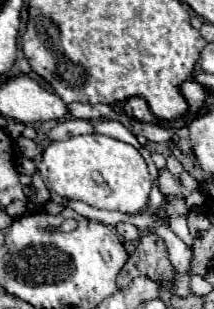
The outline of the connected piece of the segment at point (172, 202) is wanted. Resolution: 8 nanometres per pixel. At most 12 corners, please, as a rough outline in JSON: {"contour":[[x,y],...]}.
{"contour":[[167,197],[167,219],[175,235],[193,247],[185,199]]}

